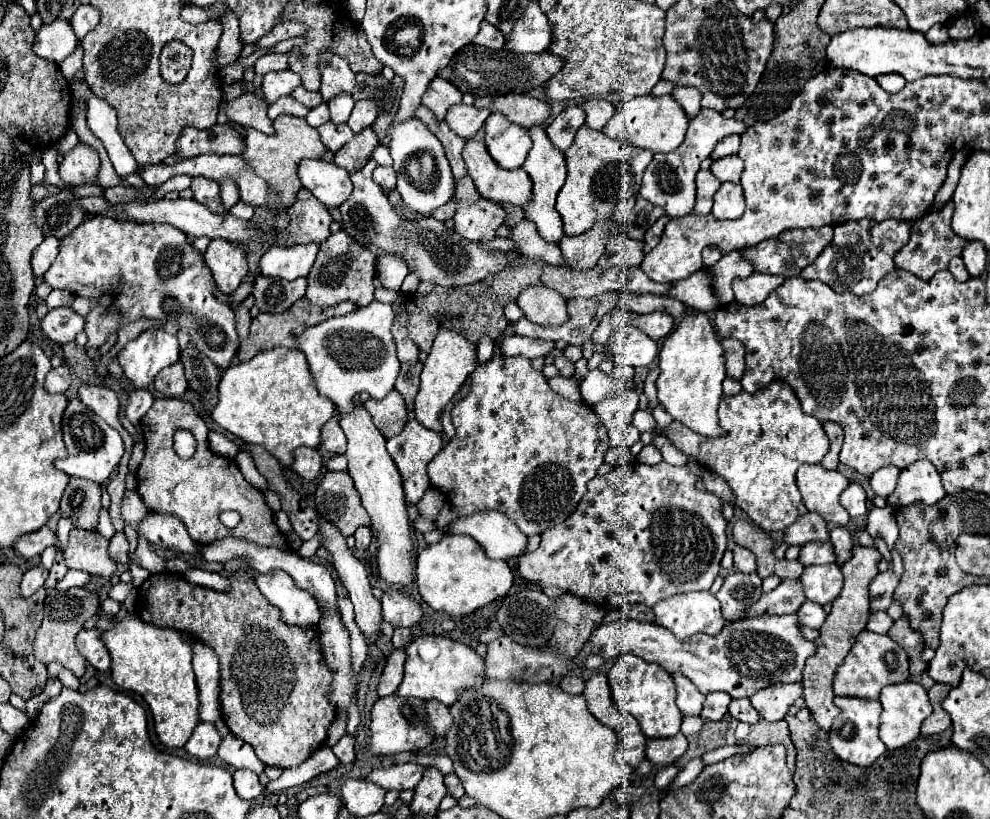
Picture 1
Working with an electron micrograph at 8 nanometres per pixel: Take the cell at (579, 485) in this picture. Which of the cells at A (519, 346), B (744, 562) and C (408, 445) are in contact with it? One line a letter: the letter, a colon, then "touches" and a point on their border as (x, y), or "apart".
A: touches (515, 356)
B: apart
C: touches (428, 464)

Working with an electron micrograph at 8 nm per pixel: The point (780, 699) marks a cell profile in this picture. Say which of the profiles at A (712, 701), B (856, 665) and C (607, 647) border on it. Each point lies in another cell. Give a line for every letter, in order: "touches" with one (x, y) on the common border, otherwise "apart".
A: apart
B: apart
C: touches (774, 684)

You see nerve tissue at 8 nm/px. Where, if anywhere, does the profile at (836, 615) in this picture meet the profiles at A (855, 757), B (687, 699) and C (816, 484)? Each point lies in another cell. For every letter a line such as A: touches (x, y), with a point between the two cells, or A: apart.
A: touches (837, 705)
B: apart
C: apart

